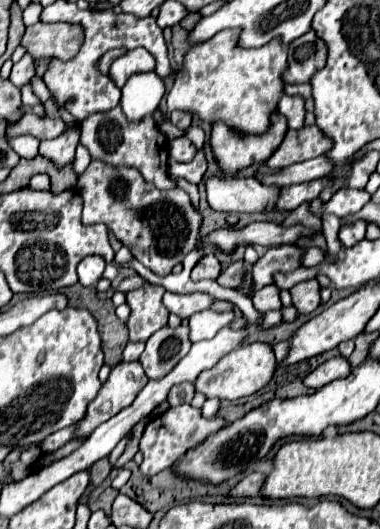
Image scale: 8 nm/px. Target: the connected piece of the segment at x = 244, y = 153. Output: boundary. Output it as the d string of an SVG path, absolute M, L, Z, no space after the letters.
M274 112L270 118L270 128L262 134L238 134L236 130L230 130L226 124L214 124L210 144L214 150L214 156L222 168L224 174L236 174L238 170L264 162L270 158L270 154L280 146L288 130L286 118L280 112Z

